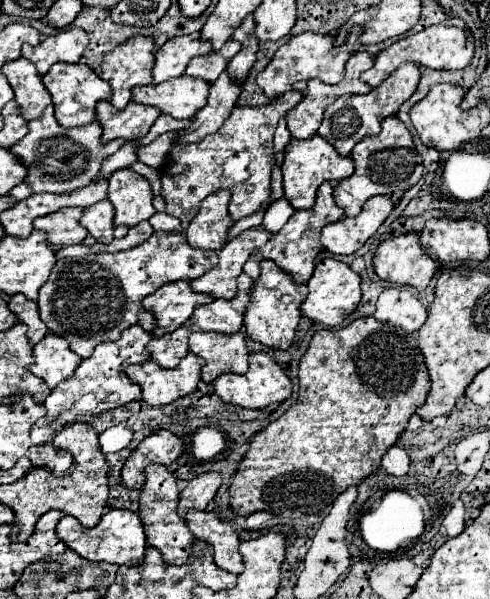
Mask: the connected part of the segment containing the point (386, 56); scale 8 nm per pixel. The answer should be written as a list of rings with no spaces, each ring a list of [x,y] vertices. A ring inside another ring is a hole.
[[[439,23],[439,25],[427,27],[421,33],[409,35],[409,37],[389,45],[387,49],[383,49],[377,55],[375,65],[369,71],[363,71],[363,75],[359,79],[363,83],[367,83],[369,87],[377,87],[403,63],[415,63],[419,67],[429,67],[429,69],[463,69],[471,63],[471,57],[473,57],[473,45],[467,41],[465,31],[455,25]]]

